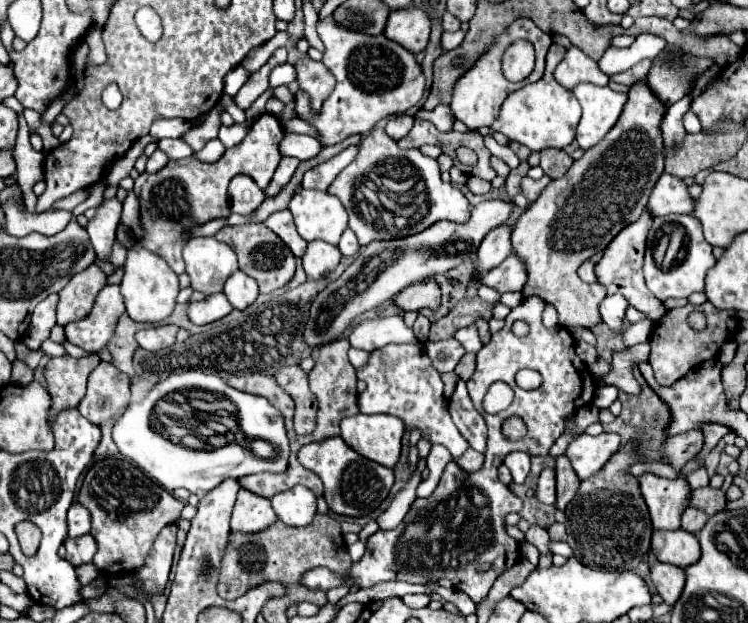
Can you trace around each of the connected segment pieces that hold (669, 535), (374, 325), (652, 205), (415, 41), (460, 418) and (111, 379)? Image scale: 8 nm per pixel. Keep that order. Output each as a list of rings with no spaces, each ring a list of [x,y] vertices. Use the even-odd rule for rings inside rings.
[[[677,529],[677,531],[653,531],[651,549],[661,563],[671,563],[681,569],[693,565],[701,557],[699,541],[695,535]]]
[[[401,317],[365,319],[349,335],[349,343],[355,349],[373,351],[387,343],[417,343],[415,333],[403,323]]]
[[[663,173],[657,185],[653,187],[647,205],[653,217],[669,215],[669,213],[693,213],[695,199],[689,197],[689,189],[679,177]]]
[[[411,7],[401,11],[391,11],[383,35],[399,43],[401,47],[409,49],[411,53],[419,53],[425,49],[429,41],[429,31],[431,31],[431,23],[427,13]]]
[[[461,379],[457,381],[455,393],[449,399],[449,413],[453,417],[453,423],[461,431],[461,435],[469,441],[471,449],[485,453],[487,425],[485,425],[485,419],[481,417],[481,413],[477,413],[477,409],[473,407],[465,381],[461,381]]]
[[[99,363],[97,369],[89,375],[87,395],[81,399],[77,411],[93,425],[115,419],[131,401],[129,385],[129,375],[111,363]]]

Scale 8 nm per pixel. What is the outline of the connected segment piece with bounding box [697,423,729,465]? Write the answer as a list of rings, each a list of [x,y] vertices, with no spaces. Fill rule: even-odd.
[[[717,423],[703,425],[705,445],[703,445],[701,453],[697,455],[697,461],[699,461],[699,465],[703,465],[703,463],[705,463],[705,457],[709,455],[709,451],[711,451],[711,449],[717,445],[717,441],[719,441],[719,439],[721,439],[725,433],[729,433],[729,429],[727,429],[727,427],[723,427],[723,425],[717,425]]]

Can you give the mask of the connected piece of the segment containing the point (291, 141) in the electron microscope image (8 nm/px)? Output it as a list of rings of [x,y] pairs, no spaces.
[[[287,133],[283,137],[279,149],[281,149],[283,155],[291,155],[291,157],[297,157],[299,161],[307,161],[307,159],[313,159],[313,157],[319,155],[321,143],[315,137],[309,137],[309,135]]]

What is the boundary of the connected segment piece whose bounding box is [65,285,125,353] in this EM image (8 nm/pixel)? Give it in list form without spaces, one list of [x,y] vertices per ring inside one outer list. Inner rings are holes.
[[[105,285],[97,295],[91,313],[81,321],[73,321],[65,327],[65,337],[69,343],[89,353],[101,351],[113,337],[123,311],[125,305],[119,285]]]

